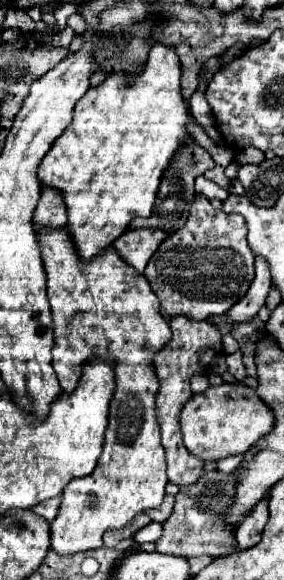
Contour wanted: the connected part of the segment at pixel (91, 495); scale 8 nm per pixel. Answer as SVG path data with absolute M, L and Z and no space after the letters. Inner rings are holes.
M64 228L56 230L38 230L36 234L38 246L42 252L42 262L46 270L46 288L48 300L54 320L54 348L52 348L52 366L58 374L60 386L64 394L72 394L76 390L82 366L94 358L102 358L114 364L116 390L110 402L108 428L104 438L104 454L98 460L98 466L92 474L74 478L70 486L66 486L62 494L62 504L56 520L50 524L50 542L54 552L58 554L76 554L102 546L102 534L108 528L124 528L134 516L148 508L156 508L162 504L166 478L166 460L160 444L160 426L154 414L154 398L158 394L158 376L154 374L154 354L164 348L172 330L168 320L160 314L160 302L152 292L150 284L142 274L136 274L114 250L112 246L104 250L102 256L92 262L80 262L70 234Z

